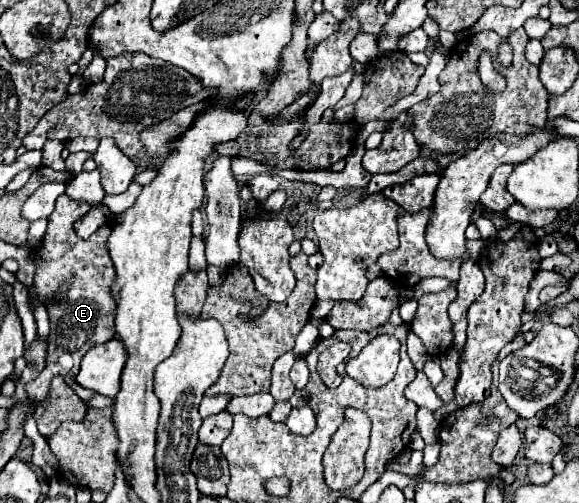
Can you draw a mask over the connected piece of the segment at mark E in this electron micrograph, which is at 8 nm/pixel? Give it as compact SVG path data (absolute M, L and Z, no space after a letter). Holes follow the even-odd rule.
M65 193L57 197L55 211L49 217L47 231L41 239L41 245L31 251L33 265L37 267L33 289L29 295L29 307L35 311L35 301L39 299L47 313L51 331L47 337L47 357L45 357L45 369L39 373L39 377L25 385L27 395L41 403L49 397L51 379L63 377L63 379L75 379L79 373L79 365L83 355L99 345L107 343L109 339L117 337L115 333L115 297L111 293L113 281L115 281L115 267L107 253L107 237L111 233L111 223L103 223L89 239L81 239L75 231L75 221L85 217L89 213L91 205L77 203L69 199ZM63 285L67 285L67 299L55 301L55 295Z

